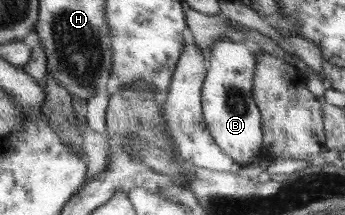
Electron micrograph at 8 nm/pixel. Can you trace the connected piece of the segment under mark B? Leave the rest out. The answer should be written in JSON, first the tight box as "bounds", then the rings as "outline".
{"bounds":[203,39,266,165],"outline":[[[230,39],[216,40],[209,54],[206,82],[203,83],[203,116],[211,128],[211,135],[223,152],[236,163],[246,165],[254,157],[266,155],[263,145],[261,113],[253,94],[253,77],[260,49],[243,42]]]}

